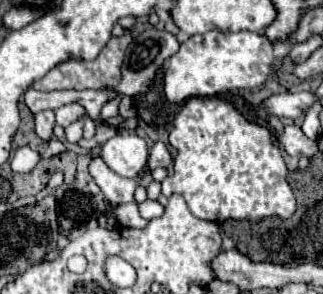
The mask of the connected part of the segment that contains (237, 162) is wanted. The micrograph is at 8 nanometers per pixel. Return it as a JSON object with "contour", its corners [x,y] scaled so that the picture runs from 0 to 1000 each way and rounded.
{"contour":[[[588,333],[545,395],[520,476],[545,510],[539,588],[498,619],[498,656],[514,670],[536,653],[563,660],[607,741],[650,755],[693,755],[706,741],[793,752],[845,735],[895,745],[916,718],[913,667],[885,619],[892,578],[861,490],[842,476],[842,449],[768,415],[718,354],[663,333]]]}

